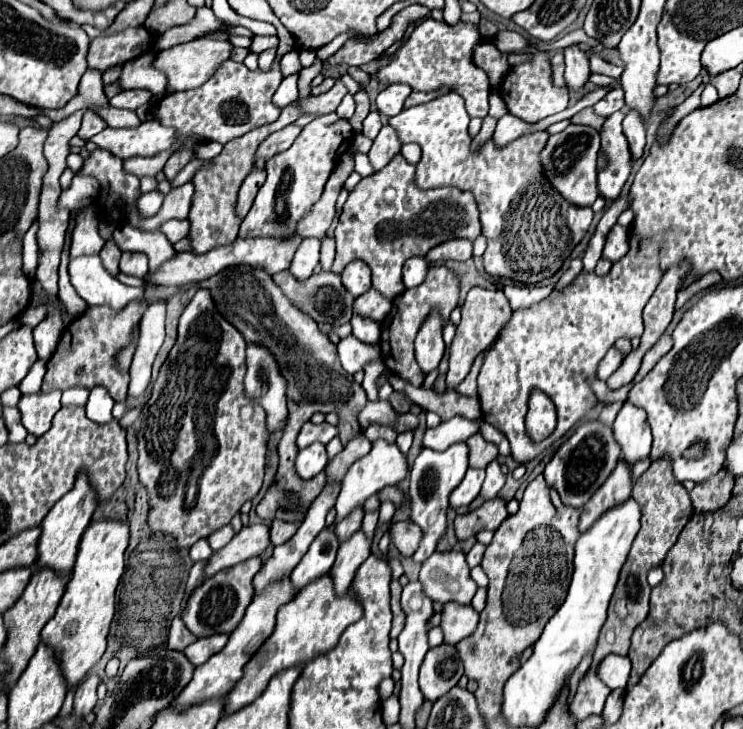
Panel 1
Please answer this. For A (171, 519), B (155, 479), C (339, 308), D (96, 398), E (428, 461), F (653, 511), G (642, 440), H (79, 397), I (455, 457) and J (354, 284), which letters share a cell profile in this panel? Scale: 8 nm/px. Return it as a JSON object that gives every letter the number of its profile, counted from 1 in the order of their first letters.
{"A":1,"B":1,"C":2,"D":3,"E":4,"F":5,"G":6,"H":7,"I":4,"J":8}

